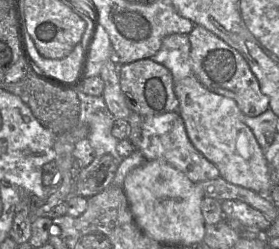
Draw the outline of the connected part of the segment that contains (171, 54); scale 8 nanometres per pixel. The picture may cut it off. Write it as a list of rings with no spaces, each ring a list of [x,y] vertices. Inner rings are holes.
[[[171,34],[165,37],[160,50],[151,59],[171,72],[174,83],[193,76],[190,42],[186,34]]]

